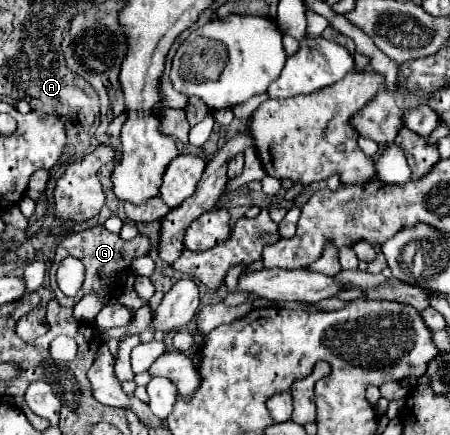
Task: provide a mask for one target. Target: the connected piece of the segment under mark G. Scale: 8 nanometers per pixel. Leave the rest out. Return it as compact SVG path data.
M96 225L96 227L84 229L84 231L72 233L72 235L68 235L68 237L58 245L56 257L54 257L52 267L50 267L50 287L52 287L56 299L58 299L58 303L60 303L62 307L74 307L74 305L76 305L76 299L74 299L74 297L66 297L66 295L58 289L58 285L56 285L56 269L58 269L58 263L60 263L64 257L72 255L72 257L80 259L80 261L84 263L84 267L86 267L86 271L84 271L86 279L84 279L84 285L82 285L82 289L80 289L80 295L84 295L84 293L96 289L102 297L106 297L108 293L114 291L112 281L116 279L116 273L124 271L134 257L146 255L148 249L150 249L150 241L148 241L144 235L136 235L134 239L124 241L124 239L120 239L116 233L110 233L104 225Z

